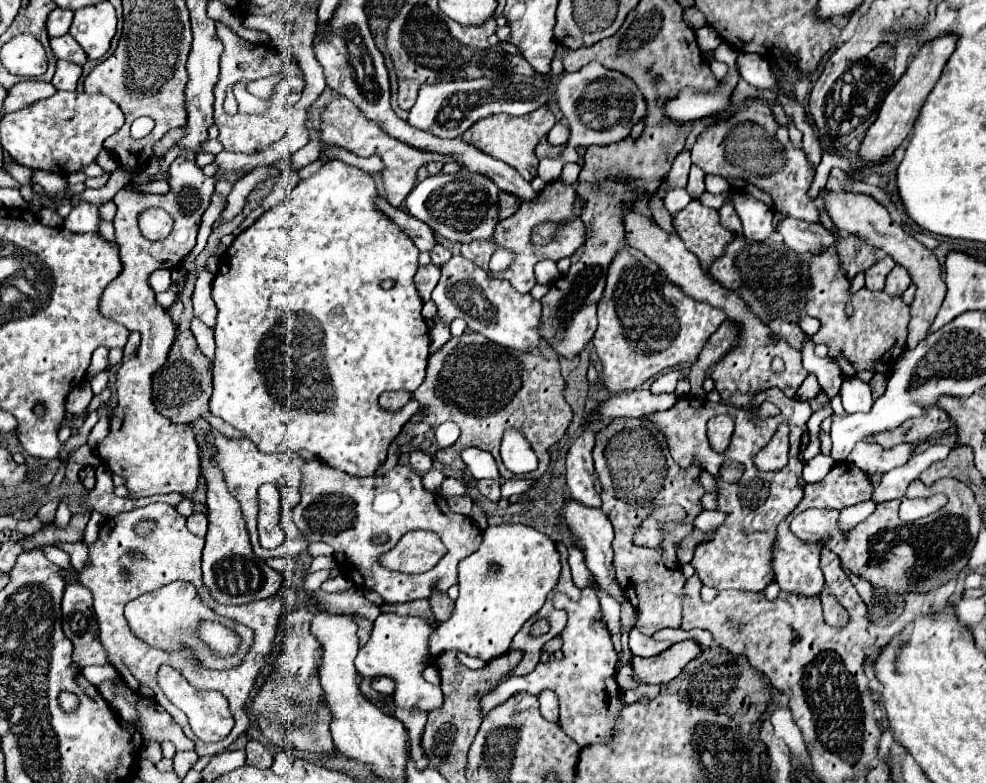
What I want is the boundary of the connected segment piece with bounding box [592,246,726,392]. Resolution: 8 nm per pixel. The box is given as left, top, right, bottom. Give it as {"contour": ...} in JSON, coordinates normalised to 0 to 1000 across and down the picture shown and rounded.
{"contour":[[[633,314],[625,322],[617,352],[615,368],[606,386],[606,421],[602,427],[602,447],[613,467],[613,493],[619,501],[633,501],[633,498],[647,498],[655,485],[663,483],[665,478],[684,470],[688,465],[704,465],[708,452],[712,450],[718,432],[730,419],[736,409],[736,401],[730,393],[724,393],[716,386],[702,383],[696,378],[686,363],[675,358],[673,347],[651,322]]]}

